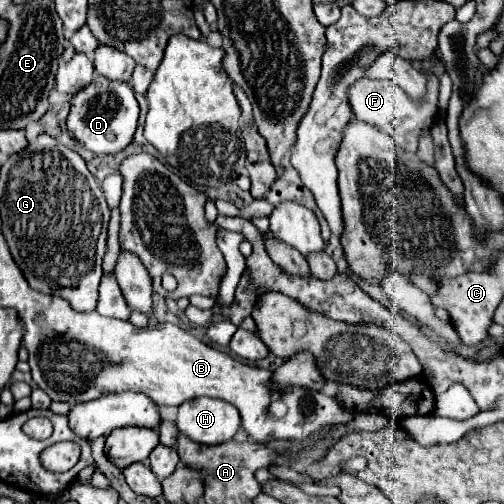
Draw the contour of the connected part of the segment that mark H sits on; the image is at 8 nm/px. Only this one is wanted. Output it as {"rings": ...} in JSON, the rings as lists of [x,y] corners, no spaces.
{"rings":[[[194,398],[178,408],[176,426],[184,436],[200,444],[222,444],[238,432],[240,414],[236,406],[224,400]]]}

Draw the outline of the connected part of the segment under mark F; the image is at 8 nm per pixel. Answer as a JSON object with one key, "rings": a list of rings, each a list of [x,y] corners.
{"rings":[[[427,76],[427,100],[422,99],[418,102],[412,102],[408,96],[404,96],[404,90],[388,80],[372,80],[372,78],[362,78],[358,80],[348,96],[350,104],[354,110],[354,116],[360,122],[366,124],[376,124],[382,132],[386,132],[396,146],[400,146],[406,152],[416,152],[418,146],[418,136],[422,130],[432,128],[435,117],[439,112],[438,92],[440,82],[435,76]]]}

